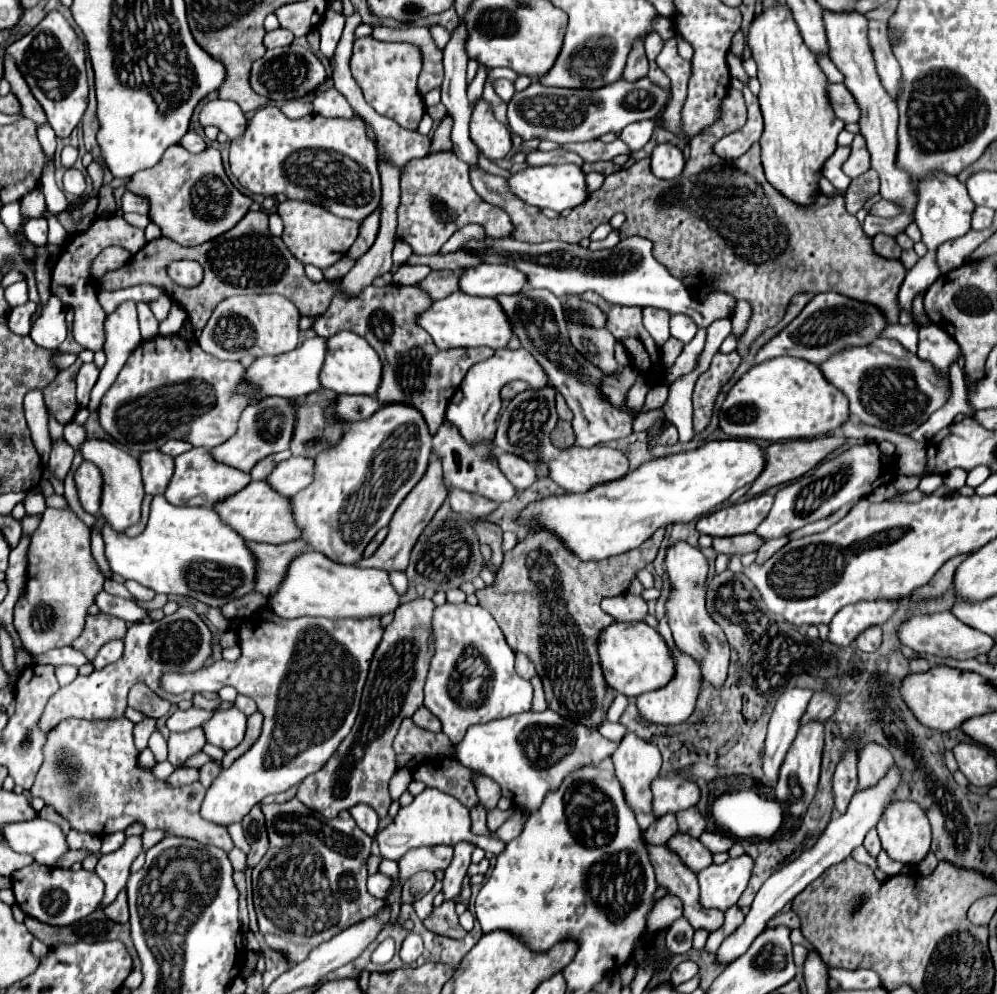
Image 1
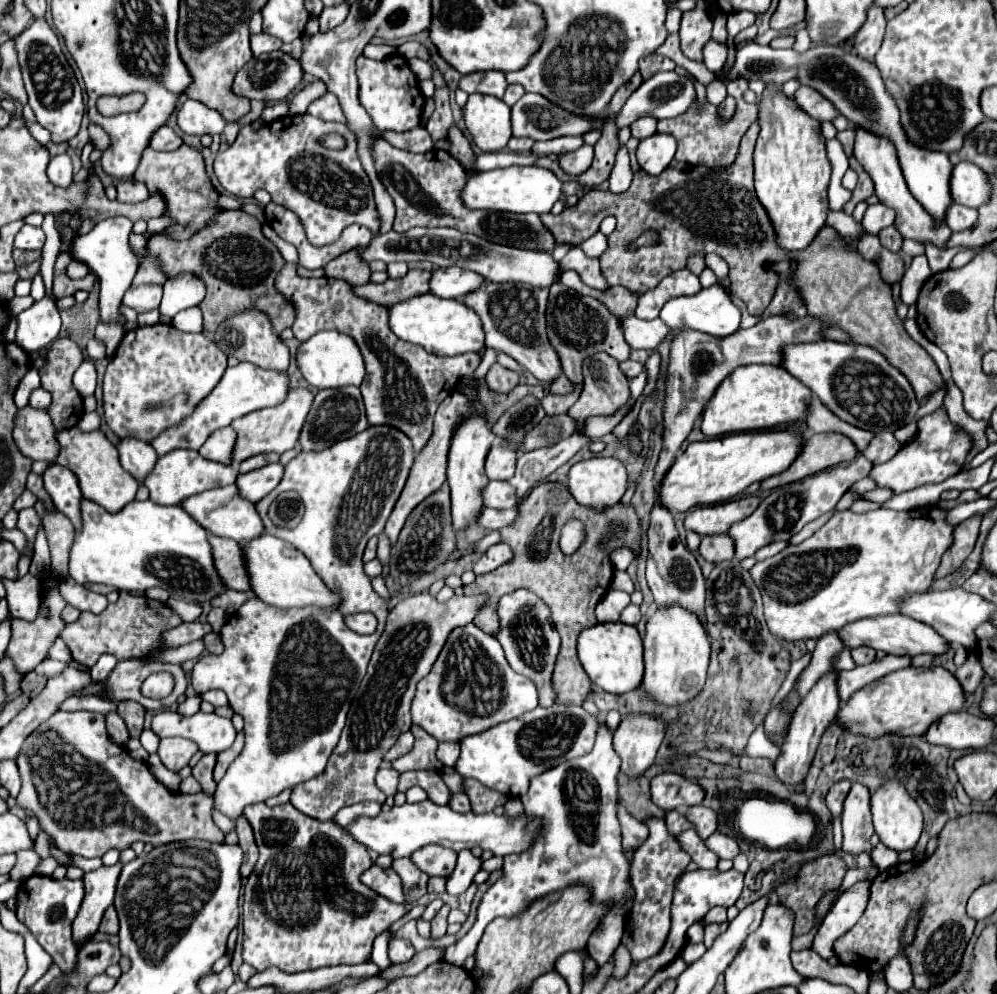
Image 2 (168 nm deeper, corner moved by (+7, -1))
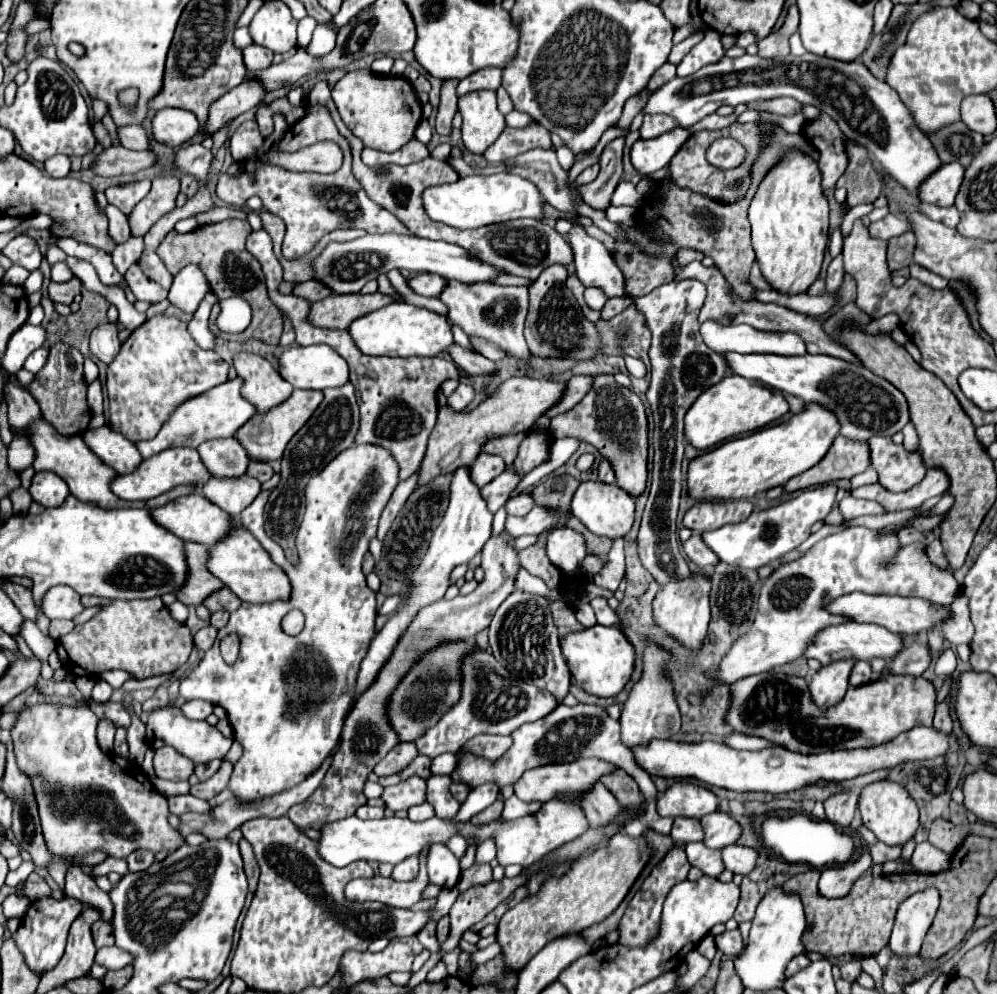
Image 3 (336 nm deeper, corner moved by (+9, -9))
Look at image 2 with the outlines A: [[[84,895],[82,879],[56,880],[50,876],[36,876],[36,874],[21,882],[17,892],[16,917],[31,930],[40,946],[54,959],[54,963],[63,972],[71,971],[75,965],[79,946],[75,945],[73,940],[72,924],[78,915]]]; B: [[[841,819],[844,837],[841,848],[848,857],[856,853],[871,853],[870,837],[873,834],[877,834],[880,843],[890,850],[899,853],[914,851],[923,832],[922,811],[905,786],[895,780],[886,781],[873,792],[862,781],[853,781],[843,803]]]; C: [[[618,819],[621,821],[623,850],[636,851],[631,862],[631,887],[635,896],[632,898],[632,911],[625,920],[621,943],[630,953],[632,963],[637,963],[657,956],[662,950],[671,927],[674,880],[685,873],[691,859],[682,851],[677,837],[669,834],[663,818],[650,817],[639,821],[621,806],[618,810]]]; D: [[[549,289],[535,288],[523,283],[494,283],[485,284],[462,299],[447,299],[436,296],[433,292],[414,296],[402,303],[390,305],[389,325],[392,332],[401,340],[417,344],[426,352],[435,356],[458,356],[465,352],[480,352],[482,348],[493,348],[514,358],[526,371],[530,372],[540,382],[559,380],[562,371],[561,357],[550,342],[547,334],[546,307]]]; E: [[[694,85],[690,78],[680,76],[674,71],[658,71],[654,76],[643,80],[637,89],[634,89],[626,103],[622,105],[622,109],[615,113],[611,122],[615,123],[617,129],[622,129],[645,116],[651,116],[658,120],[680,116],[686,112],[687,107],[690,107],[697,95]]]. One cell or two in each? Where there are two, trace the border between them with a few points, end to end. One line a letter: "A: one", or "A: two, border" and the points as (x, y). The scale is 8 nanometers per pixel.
A: one
B: two, border (872, 792), (869, 807), (875, 833)
C: two, border (644, 821), (643, 823), (647, 827), (648, 834), (637, 851)
D: two, border (460, 300), (471, 307), (481, 319), (486, 346)
E: one

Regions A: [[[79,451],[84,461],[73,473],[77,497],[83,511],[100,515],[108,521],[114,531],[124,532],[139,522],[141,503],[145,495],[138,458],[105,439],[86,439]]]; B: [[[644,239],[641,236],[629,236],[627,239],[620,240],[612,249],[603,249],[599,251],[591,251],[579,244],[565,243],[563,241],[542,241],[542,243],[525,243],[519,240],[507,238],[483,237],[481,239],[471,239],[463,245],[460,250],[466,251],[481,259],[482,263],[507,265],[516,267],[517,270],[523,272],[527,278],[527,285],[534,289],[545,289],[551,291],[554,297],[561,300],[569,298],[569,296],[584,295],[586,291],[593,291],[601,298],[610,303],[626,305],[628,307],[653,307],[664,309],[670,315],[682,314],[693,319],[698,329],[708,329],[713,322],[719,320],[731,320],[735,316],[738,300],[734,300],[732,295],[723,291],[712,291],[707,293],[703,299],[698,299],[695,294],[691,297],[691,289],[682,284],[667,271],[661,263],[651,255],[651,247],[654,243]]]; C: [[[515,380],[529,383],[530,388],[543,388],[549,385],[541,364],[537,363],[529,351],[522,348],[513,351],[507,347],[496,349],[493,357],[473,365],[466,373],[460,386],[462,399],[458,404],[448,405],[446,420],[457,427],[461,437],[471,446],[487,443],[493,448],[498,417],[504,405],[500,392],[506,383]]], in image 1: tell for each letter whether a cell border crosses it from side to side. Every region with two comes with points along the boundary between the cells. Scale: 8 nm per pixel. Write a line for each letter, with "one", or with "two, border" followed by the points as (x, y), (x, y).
A: two, border (84, 461), (88, 460), (99, 471), (102, 478), (99, 514)
B: one
C: one

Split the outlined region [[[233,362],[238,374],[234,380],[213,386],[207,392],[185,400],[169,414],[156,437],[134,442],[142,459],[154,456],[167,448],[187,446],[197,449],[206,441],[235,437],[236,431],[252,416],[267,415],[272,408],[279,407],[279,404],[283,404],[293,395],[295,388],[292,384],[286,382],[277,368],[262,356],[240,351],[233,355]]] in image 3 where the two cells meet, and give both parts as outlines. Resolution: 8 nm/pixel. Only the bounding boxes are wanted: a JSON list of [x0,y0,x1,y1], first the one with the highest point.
[[233,351,293,415],[134,377,256,459]]

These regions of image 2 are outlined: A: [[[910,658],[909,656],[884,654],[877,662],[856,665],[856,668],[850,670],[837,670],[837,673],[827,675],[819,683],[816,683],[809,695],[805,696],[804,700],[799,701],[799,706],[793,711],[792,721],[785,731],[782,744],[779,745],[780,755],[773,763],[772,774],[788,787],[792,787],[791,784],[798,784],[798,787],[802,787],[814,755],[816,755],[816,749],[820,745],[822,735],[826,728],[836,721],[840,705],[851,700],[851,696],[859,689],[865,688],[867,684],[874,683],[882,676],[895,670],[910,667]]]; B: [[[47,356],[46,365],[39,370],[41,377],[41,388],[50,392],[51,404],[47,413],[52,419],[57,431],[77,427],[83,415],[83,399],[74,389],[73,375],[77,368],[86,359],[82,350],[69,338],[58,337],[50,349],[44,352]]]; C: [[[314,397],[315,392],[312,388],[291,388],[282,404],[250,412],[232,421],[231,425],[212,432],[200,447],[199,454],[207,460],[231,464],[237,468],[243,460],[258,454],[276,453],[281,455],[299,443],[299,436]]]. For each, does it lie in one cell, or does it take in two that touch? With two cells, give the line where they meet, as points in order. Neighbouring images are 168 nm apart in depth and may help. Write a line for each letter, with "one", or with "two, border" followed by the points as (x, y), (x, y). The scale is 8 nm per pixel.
A: two, border (834, 674), (834, 686), (837, 689), (837, 696), (841, 704)
B: one
C: two, border (231, 425), (236, 433), (233, 447), (230, 450), (231, 463)

